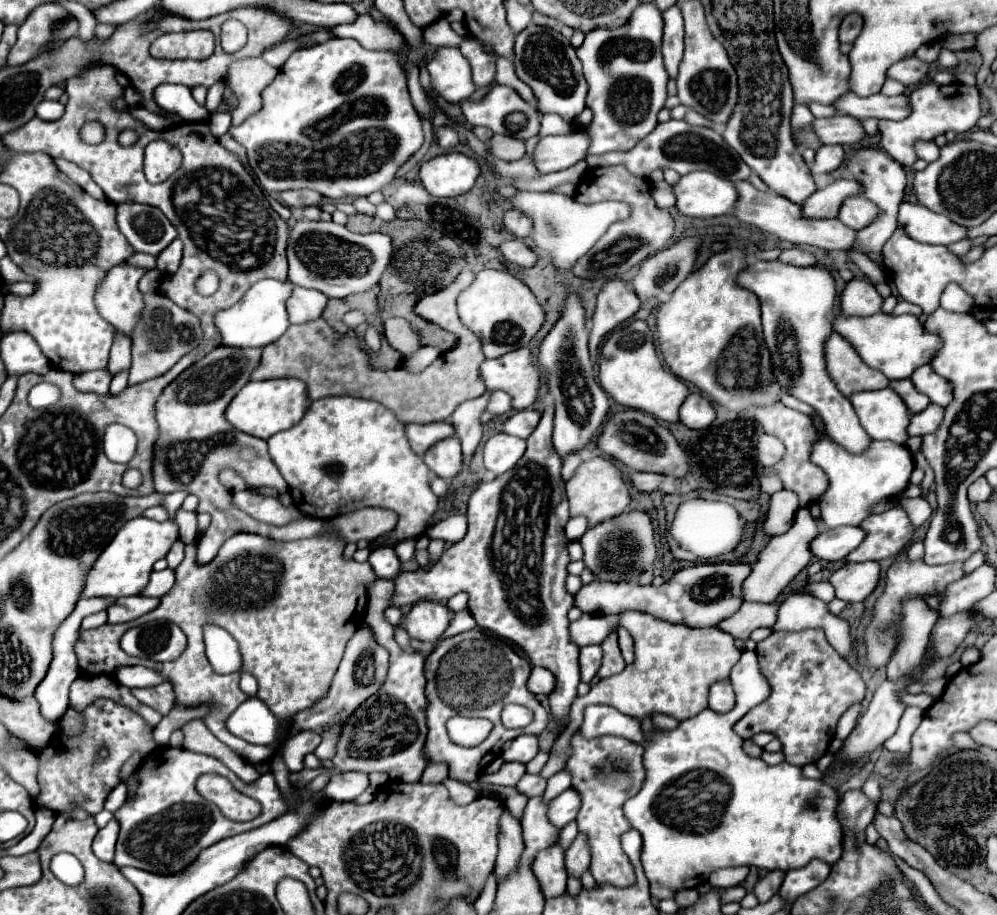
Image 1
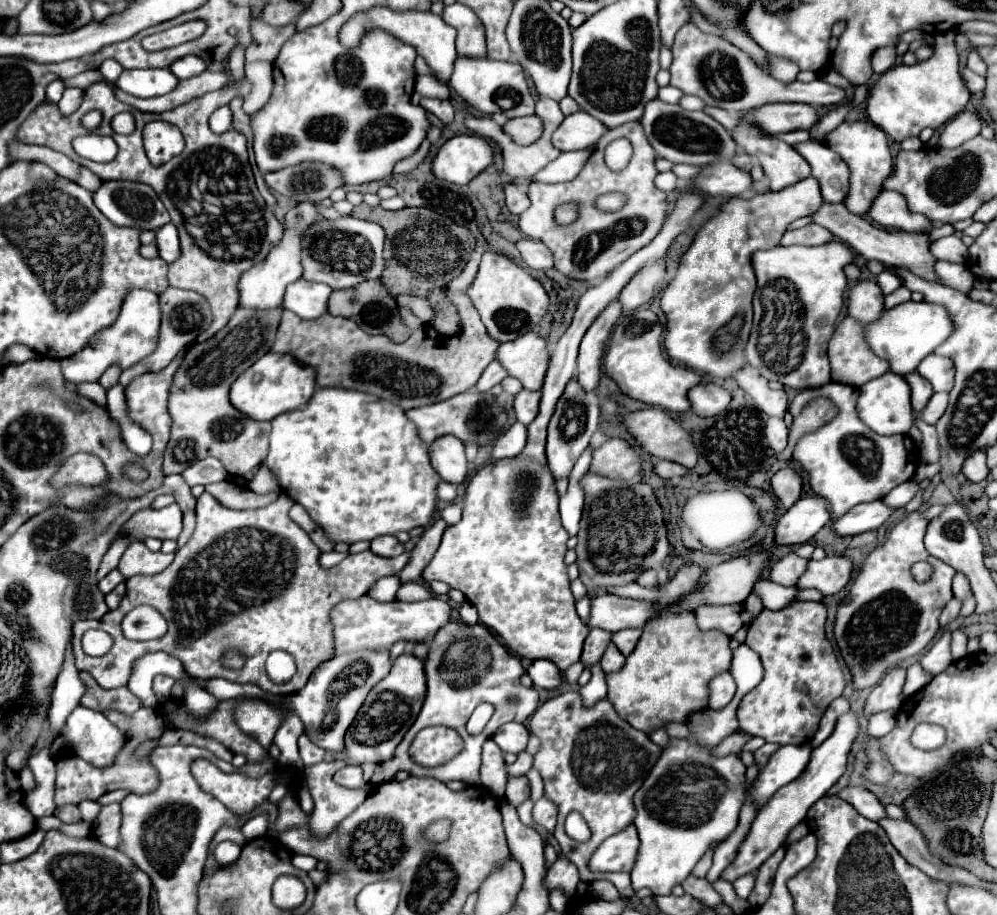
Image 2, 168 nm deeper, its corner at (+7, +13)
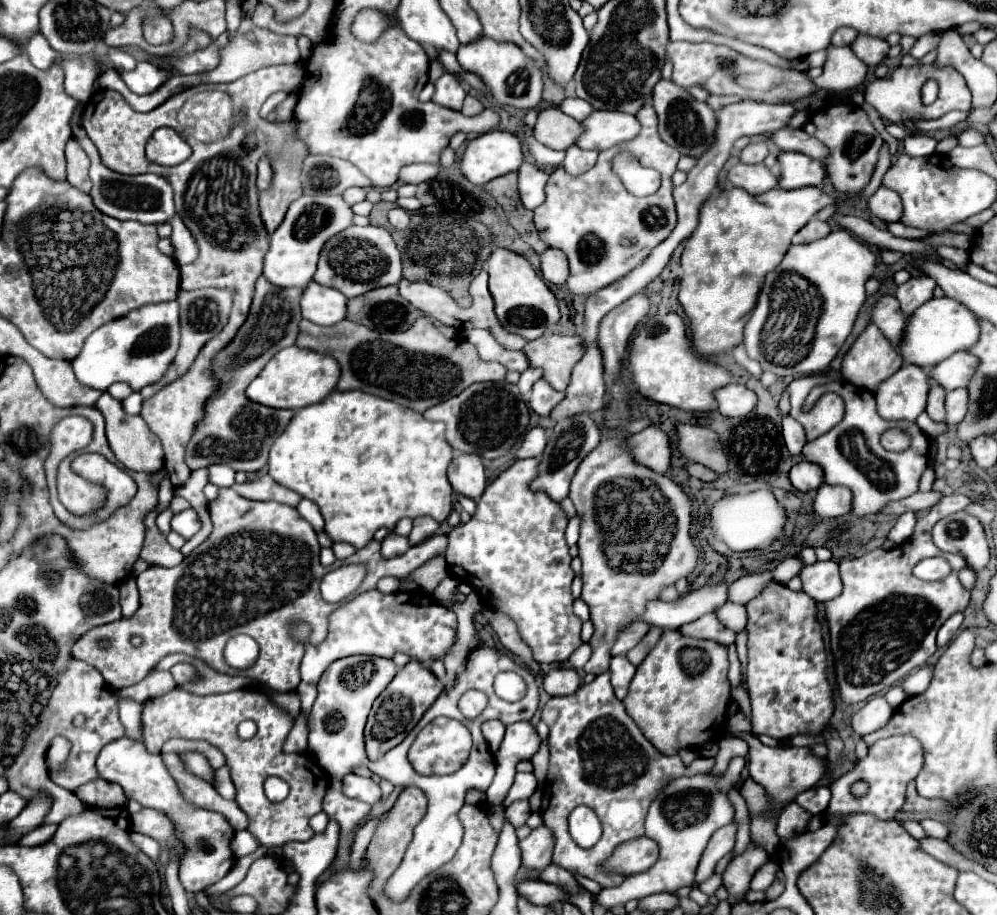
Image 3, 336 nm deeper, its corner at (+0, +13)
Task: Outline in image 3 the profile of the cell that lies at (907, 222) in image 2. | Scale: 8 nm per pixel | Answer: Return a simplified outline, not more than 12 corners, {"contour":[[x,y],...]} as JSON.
{"contour":[[880,187],[870,199],[870,211],[890,223],[902,215],[896,191]]}

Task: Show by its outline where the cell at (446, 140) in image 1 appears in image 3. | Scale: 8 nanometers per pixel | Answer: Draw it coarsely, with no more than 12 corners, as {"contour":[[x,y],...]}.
{"contour":[[452,73],[436,83],[434,103],[462,109],[466,91]]}

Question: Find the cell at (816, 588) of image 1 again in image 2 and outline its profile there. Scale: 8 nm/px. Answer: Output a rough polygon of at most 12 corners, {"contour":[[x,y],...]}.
{"contour":[[789,553],[771,569],[779,585],[795,585],[807,559]]}

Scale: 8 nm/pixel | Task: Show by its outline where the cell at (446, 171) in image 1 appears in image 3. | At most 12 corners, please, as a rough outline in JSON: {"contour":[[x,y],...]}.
{"contour":[[488,131],[468,143],[462,173],[474,185],[518,171],[520,137]]}

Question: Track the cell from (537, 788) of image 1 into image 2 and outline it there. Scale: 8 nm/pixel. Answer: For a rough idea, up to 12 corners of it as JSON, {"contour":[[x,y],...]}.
{"contour":[[509,777],[507,801],[515,807],[529,799],[529,779]]}

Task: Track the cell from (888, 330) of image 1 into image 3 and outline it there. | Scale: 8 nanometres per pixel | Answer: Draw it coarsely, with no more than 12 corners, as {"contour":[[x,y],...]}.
{"contour":[[950,297],[930,299],[898,347],[922,369],[970,349],[974,313]]}

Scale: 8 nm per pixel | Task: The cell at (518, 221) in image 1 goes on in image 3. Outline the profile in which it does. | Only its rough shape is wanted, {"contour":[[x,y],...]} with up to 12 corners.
{"contour":[[524,163],[518,171],[518,191],[526,209],[546,199],[550,173]]}

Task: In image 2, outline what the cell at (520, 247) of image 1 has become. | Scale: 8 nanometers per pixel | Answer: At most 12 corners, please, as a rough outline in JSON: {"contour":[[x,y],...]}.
{"contour":[[519,239],[517,249],[533,269],[553,267],[541,241]]}

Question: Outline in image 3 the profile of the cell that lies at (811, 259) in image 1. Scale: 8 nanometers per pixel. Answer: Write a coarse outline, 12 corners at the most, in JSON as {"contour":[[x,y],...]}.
{"contour":[[812,219],[792,243],[810,243],[830,233],[826,221]]}

